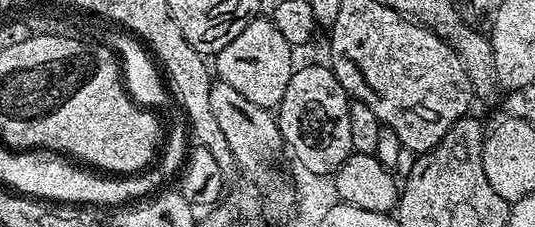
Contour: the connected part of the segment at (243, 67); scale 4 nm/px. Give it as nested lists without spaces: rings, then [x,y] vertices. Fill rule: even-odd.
[[[257,18],[229,42],[213,57],[213,72],[218,79],[229,82],[233,90],[239,91],[249,102],[257,102],[257,106],[274,109],[285,94],[285,86],[289,86],[289,78],[293,71],[291,64],[293,45],[285,42],[281,30],[270,18]]]

